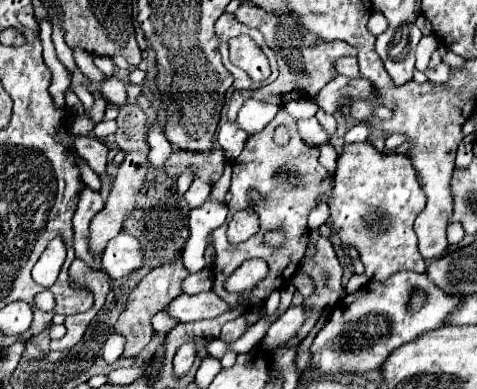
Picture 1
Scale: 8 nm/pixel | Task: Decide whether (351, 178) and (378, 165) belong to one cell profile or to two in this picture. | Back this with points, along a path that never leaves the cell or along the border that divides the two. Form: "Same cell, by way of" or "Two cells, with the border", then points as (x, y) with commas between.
Same cell, by way of (365, 175)

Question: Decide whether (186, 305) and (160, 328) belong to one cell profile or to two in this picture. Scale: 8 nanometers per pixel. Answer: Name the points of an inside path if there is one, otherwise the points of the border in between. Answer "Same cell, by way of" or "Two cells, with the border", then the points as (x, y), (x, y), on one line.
Two cells, with the border (164, 310), (168, 312), (168, 315), (174, 316), (177, 320), (180, 320), (180, 323)

